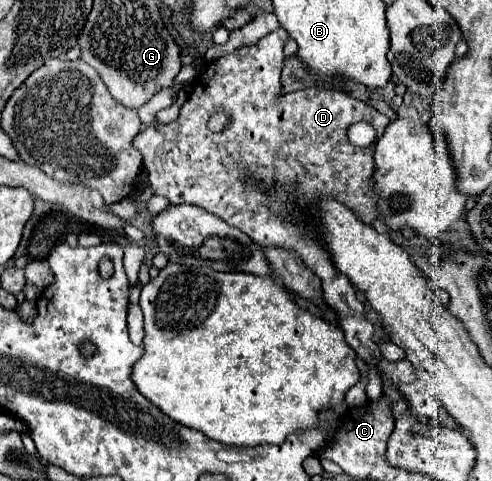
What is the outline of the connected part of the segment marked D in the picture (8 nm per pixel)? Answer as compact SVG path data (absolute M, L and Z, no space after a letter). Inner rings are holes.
M276 29L258 43L210 63L194 79L178 119L168 125L152 123L144 127L134 139L134 147L144 155L144 169L156 195L166 197L172 205L188 203L206 209L244 231L262 247L272 245L294 251L322 279L326 303L334 311L340 311L340 327L346 343L362 361L376 365L380 349L372 341L374 327L364 319L364 303L358 301L352 283L346 275L338 273L324 249L320 221L310 219L318 219L318 209L312 205L322 197L330 197L354 211L360 221L372 225L376 219L376 195L370 177L376 143L360 149L348 143L346 133L352 123L366 121L376 129L376 137L380 137L390 121L372 105L356 101L342 91L308 87L280 95L286 39L284 31ZM218 111L224 111L232 119L230 127L220 135L212 133L206 125ZM246 175L252 175L256 185L244 179ZM268 187L286 191L288 205L296 205L290 217L280 217L268 209L264 195Z

